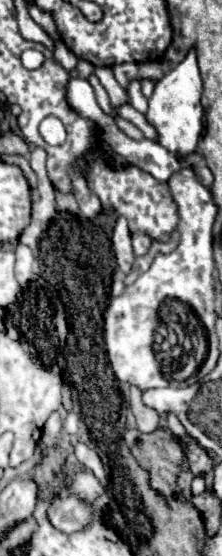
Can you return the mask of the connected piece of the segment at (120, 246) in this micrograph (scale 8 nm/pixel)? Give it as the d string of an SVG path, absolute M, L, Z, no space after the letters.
M124 218L116 220L116 228L114 228L114 236L112 236L112 246L114 246L118 268L124 274L128 274L132 270L132 264L134 264L134 250L132 250L130 232L128 232L128 226L126 226Z

